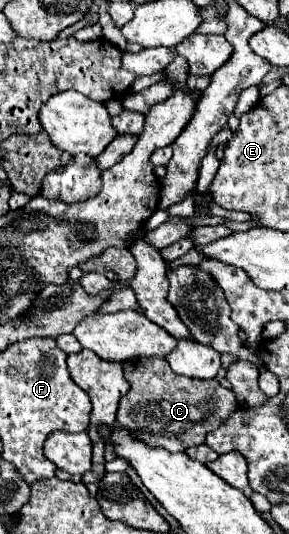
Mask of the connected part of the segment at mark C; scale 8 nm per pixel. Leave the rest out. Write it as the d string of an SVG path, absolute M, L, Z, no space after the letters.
M134 358L126 360L122 366L130 390L120 398L116 422L150 446L162 446L168 452L184 452L190 446L204 444L204 436L238 408L234 392L220 386L218 380L178 376L164 358Z

